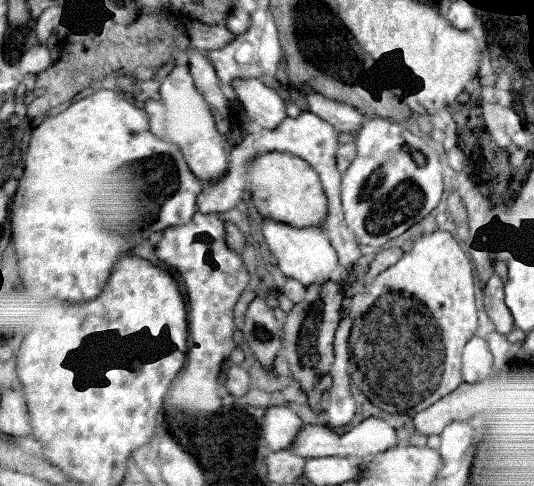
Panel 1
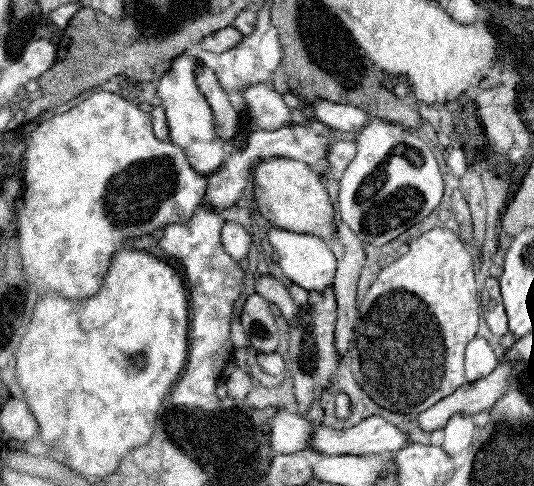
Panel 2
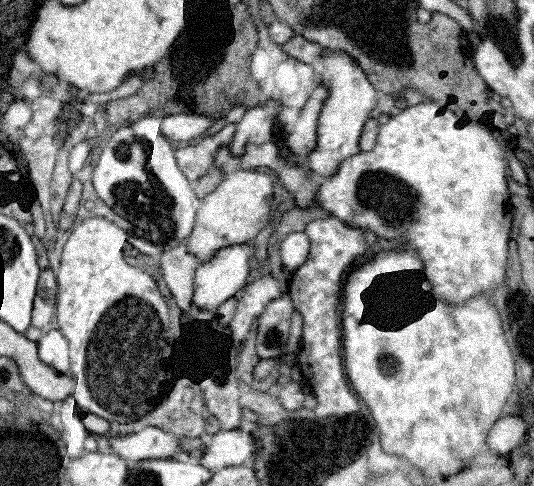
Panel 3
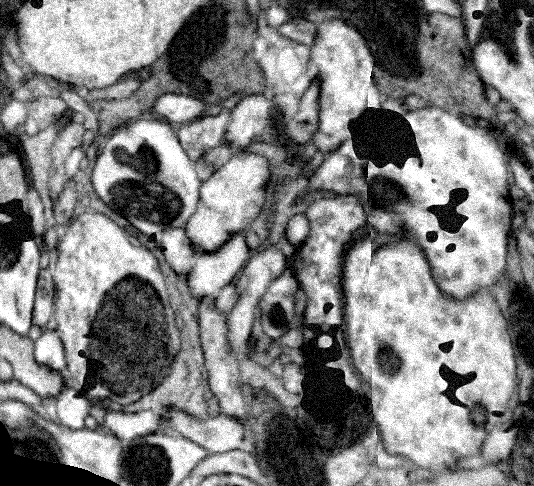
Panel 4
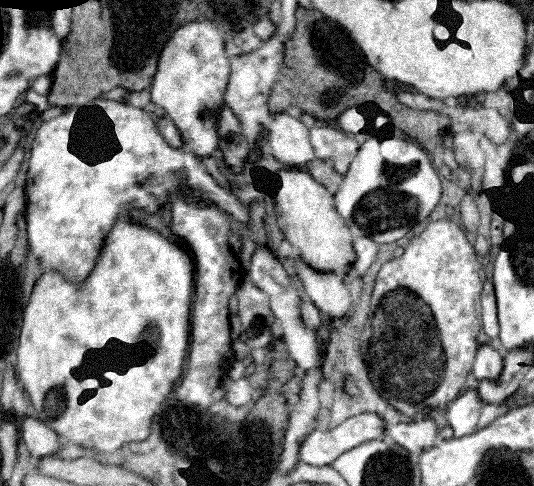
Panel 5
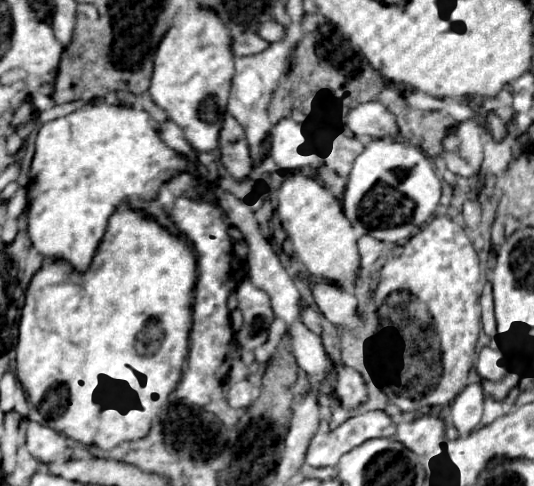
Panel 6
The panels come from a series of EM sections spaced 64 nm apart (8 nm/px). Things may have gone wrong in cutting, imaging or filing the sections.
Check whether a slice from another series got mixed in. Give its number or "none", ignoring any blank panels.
none

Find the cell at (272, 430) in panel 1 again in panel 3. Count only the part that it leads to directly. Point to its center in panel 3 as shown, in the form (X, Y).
(233, 448)

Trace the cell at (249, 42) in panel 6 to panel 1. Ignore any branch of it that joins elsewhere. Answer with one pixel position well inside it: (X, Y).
(215, 38)

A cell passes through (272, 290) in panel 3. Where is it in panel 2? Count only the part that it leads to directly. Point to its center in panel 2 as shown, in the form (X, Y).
(277, 293)

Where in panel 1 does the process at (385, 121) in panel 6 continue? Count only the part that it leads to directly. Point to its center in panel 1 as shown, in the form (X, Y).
(345, 118)

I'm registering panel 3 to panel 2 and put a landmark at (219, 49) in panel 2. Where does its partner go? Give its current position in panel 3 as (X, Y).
(311, 58)

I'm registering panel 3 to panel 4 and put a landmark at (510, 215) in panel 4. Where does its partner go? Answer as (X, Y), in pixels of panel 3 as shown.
(507, 213)

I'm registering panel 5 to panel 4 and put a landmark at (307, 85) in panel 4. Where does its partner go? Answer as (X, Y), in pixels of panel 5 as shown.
(226, 96)

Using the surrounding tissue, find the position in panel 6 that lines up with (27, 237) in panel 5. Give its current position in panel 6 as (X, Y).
(27, 237)

